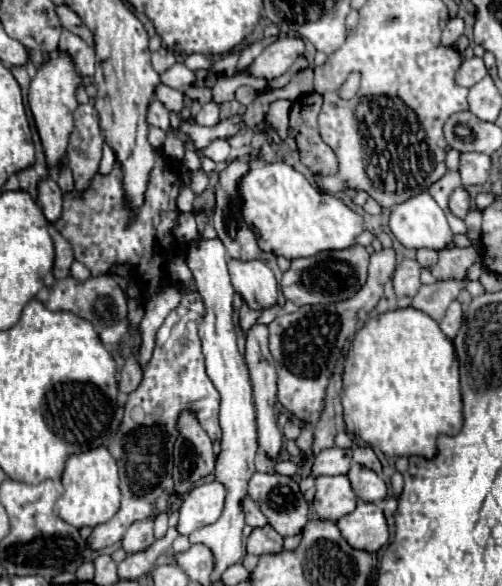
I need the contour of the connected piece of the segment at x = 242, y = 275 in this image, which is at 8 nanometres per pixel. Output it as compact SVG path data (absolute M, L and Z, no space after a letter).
M228 262L234 290L252 310L268 310L278 304L278 282L274 272L262 262Z

